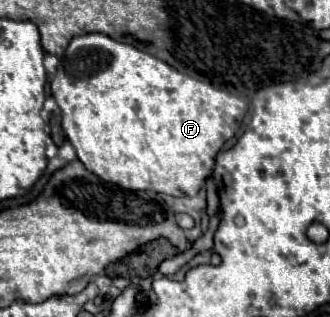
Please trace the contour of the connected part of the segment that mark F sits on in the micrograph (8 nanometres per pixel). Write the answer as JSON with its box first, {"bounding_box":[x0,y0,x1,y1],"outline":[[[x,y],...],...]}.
{"bounding_box":[50,33,246,197],"outline":[[[86,33],[86,35],[80,35],[80,37],[74,37],[70,41],[70,45],[66,47],[66,53],[58,65],[58,71],[56,71],[56,77],[52,79],[50,83],[50,89],[52,89],[52,95],[62,111],[62,129],[68,137],[68,141],[74,145],[76,153],[78,153],[78,159],[86,165],[86,169],[98,177],[102,177],[102,181],[106,183],[114,183],[114,185],[120,185],[124,189],[130,189],[130,191],[144,191],[144,189],[150,189],[150,191],[156,193],[164,193],[166,195],[176,195],[178,191],[182,191],[184,195],[188,197],[194,197],[202,183],[206,181],[206,177],[212,175],[212,169],[214,169],[214,157],[216,153],[222,149],[222,145],[232,139],[236,135],[236,131],[240,129],[240,123],[246,115],[246,101],[228,93],[228,91],[222,91],[222,89],[214,89],[210,83],[202,83],[198,79],[192,79],[190,75],[184,75],[184,73],[178,73],[174,67],[170,67],[168,63],[144,53],[144,51],[138,51],[136,47],[132,45],[126,45],[126,43],[118,43],[114,41],[112,37],[104,35],[104,33]]]}

